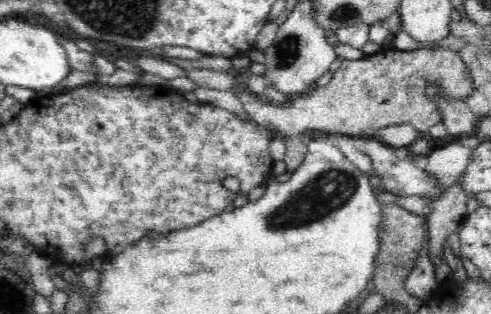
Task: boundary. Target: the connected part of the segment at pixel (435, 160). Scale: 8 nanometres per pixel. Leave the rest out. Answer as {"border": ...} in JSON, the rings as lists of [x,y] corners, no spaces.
{"border":[[[451,143],[434,150],[427,156],[426,172],[438,182],[440,188],[448,189],[466,171],[472,161],[474,149],[458,143]]]}

